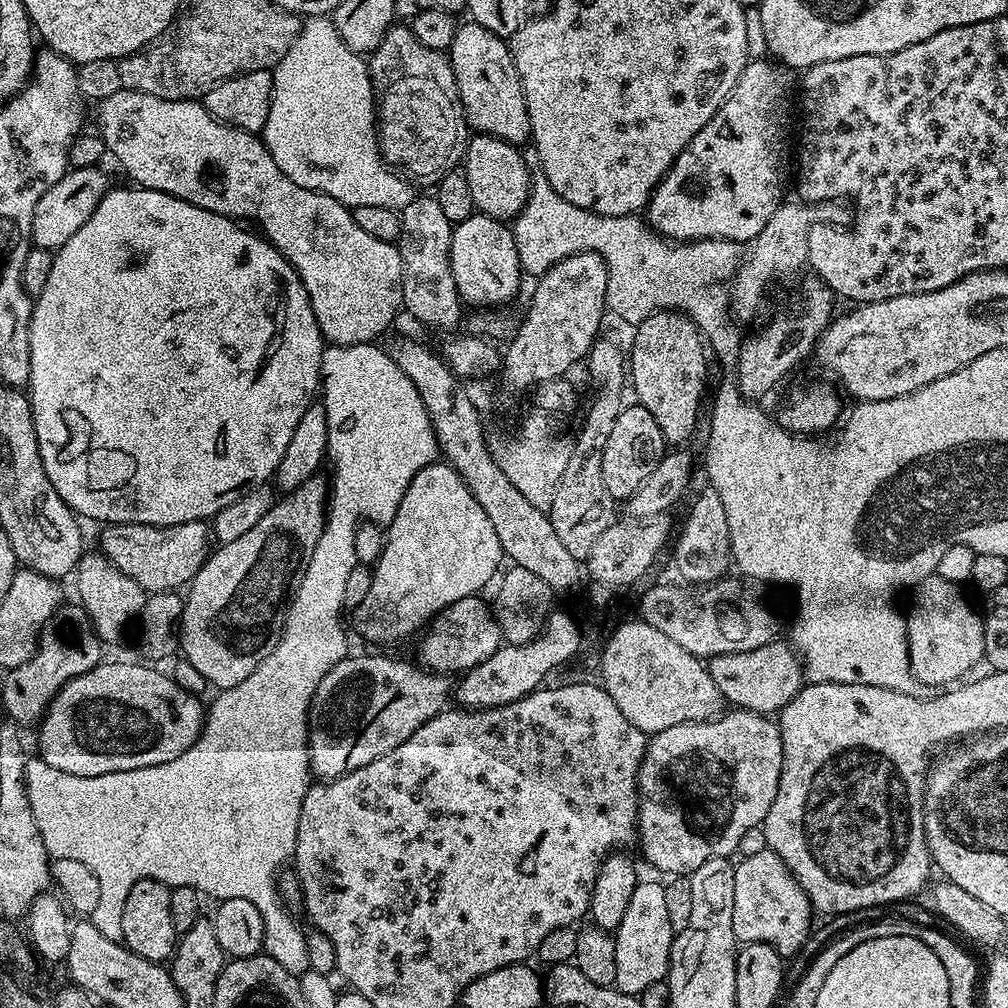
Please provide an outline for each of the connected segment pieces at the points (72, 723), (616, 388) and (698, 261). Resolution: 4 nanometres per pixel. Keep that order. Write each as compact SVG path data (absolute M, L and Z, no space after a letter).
M97 663L96 667L90 669L89 672L83 672L80 676L73 676L65 679L60 684L58 694L50 702L50 706L44 711L44 716L38 722L40 728L40 752L39 759L45 760L50 766L54 766L54 770L62 770L62 774L74 774L75 776L85 776L86 778L94 778L102 774L110 774L111 772L125 772L126 770L138 770L146 766L158 766L162 762L170 762L174 758L178 758L178 754L182 754L186 750L190 750L190 746L200 737L200 729L204 726L204 718L206 715L205 705L200 705L201 697L191 692L184 692L182 686L178 686L163 671L160 672L159 667L149 666L147 663L140 664L104 664Z
M597 338L588 351L588 376L596 383L596 393L592 396L580 433L571 441L572 453L558 479L553 502L546 509L562 546L566 546L566 550L578 558L587 558L590 549L594 547L594 541L602 535L602 530L614 522L614 501L602 482L602 450L606 446L606 438L610 438L614 422L618 422L620 409L626 404L626 356L625 353L624 356L620 353L620 348L614 341L604 339Z
M536 170L531 173L528 201L526 206L516 215L510 224L514 246L518 246L518 258L521 269L532 278L538 278L550 266L554 266L562 258L572 256L581 250L596 252L608 267L606 282L607 311L612 312L629 326L640 324L646 317L657 311L656 296L668 296L673 309L687 314L696 327L700 329L707 347L720 348L720 356L728 362L735 361L740 354L742 335L735 324L734 313L730 307L730 281L735 277L742 259L742 248L734 240L689 240L673 242L652 231L651 227L639 215L631 216L599 216L590 210L582 210L582 206L574 206L574 202L566 202L562 194L558 194L550 186L546 174Z

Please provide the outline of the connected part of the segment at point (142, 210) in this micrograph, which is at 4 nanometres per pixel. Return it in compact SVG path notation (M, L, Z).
M128 186L132 188L113 187L98 202L94 214L66 242L61 248L55 249L50 266L50 278L42 289L42 294L35 297L32 305L32 321L30 322L30 378L26 385L27 395L32 401L32 421L38 438L38 450L42 458L42 466L46 466L46 478L50 478L50 486L58 490L58 498L66 502L66 506L76 513L77 517L85 521L97 520L97 525L105 524L149 524L150 526L178 526L182 522L194 522L195 520L211 521L226 506L230 506L244 492L267 485L275 477L278 462L282 462L282 454L286 454L286 446L290 446L290 438L298 427L298 421L302 414L306 414L308 405L313 403L312 391L321 387L320 363L322 354L326 347L326 341L320 335L320 327L314 318L312 303L308 292L302 286L299 274L292 269L287 258L279 250L264 239L263 235L255 231L247 232L237 221L230 216L214 214L210 210L202 210L190 202L186 202L177 196L171 196L165 192L159 192L153 188L141 188L139 186Z

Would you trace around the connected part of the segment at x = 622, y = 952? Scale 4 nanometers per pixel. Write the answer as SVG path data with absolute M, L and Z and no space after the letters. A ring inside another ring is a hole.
M641 879L637 883L636 889L630 894L626 912L622 914L622 922L615 930L614 939L616 949L614 950L613 981L618 991L622 994L639 996L640 992L646 989L646 986L651 986L654 982L665 979L674 933L666 911L666 894L664 893L664 884L661 881Z

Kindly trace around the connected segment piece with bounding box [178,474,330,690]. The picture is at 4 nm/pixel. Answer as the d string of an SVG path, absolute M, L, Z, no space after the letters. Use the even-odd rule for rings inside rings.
M317 474L306 478L302 486L283 493L273 503L272 509L250 531L242 534L242 538L219 545L204 561L192 583L187 585L180 615L178 648L184 651L181 652L183 659L188 660L213 689L227 690L238 686L238 682L246 682L280 637L288 617L288 607L306 574L306 566L310 566L310 554L314 554L314 546L318 546L318 538L322 538L330 499L329 481L325 477L323 480L322 476Z

